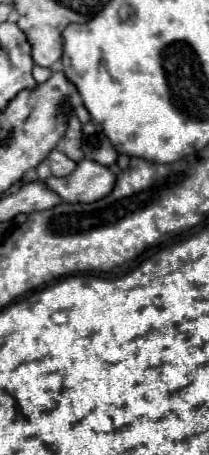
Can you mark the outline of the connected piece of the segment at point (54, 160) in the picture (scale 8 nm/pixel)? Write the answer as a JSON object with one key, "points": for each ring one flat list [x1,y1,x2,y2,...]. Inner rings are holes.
{"points":[[52,150,48,154,48,164,50,164,50,170,52,170,52,176,68,176,74,172,76,168,76,162,70,160,62,150]]}

